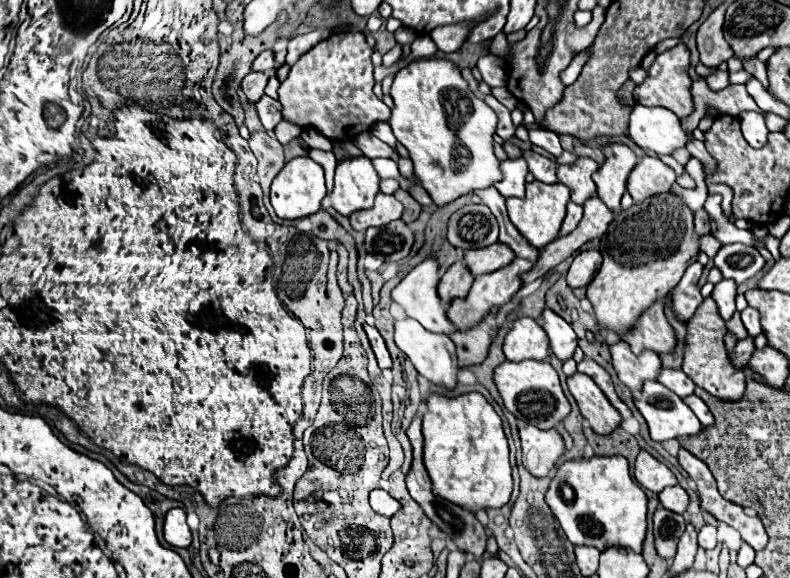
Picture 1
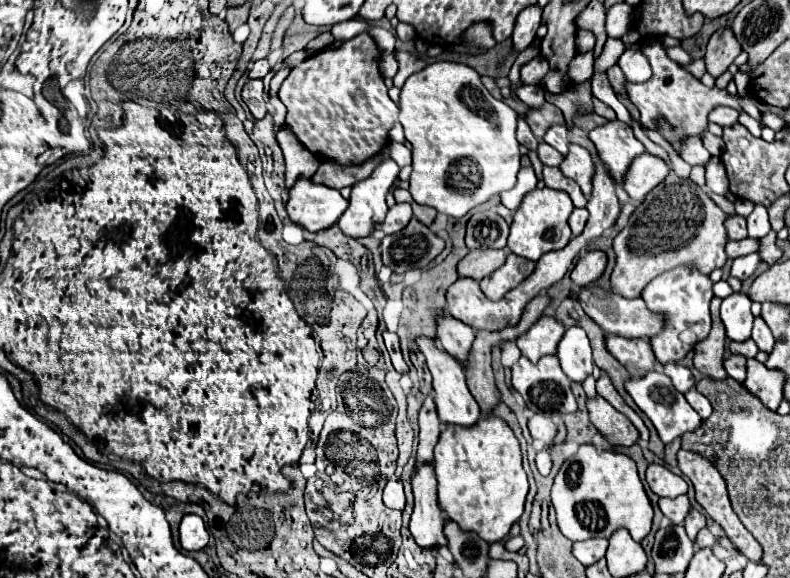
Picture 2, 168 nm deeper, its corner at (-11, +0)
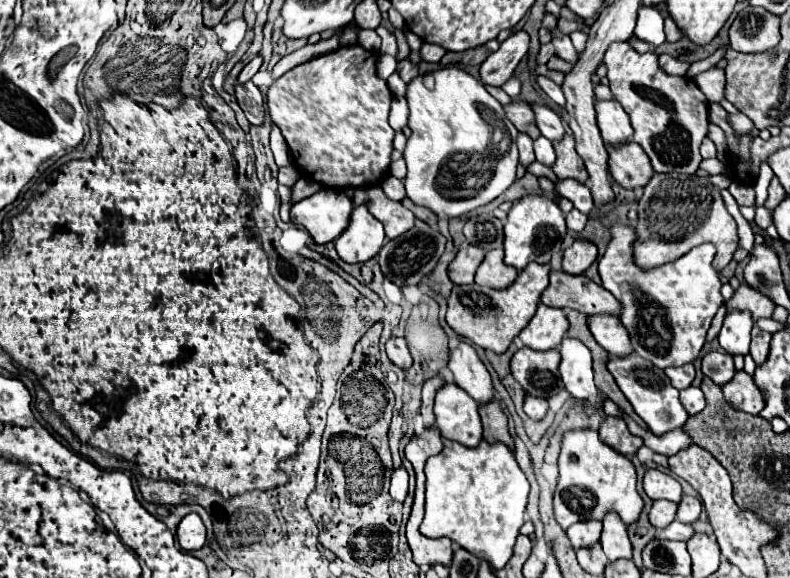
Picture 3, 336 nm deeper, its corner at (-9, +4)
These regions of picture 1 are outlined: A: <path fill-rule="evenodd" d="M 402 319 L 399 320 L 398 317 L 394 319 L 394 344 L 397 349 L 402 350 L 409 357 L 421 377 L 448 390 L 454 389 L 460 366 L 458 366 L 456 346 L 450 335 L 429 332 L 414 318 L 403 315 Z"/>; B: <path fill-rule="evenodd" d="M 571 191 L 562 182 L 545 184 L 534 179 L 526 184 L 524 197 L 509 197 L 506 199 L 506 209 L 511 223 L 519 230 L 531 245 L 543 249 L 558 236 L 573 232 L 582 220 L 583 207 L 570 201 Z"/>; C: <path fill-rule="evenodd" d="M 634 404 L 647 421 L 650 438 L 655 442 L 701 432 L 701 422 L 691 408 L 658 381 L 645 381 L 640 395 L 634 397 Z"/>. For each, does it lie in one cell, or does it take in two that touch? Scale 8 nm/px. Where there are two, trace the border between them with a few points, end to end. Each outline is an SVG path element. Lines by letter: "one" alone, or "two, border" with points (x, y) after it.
A: one
B: two, border (570, 201), (565, 207), (565, 214), (557, 232), (558, 235)
C: one

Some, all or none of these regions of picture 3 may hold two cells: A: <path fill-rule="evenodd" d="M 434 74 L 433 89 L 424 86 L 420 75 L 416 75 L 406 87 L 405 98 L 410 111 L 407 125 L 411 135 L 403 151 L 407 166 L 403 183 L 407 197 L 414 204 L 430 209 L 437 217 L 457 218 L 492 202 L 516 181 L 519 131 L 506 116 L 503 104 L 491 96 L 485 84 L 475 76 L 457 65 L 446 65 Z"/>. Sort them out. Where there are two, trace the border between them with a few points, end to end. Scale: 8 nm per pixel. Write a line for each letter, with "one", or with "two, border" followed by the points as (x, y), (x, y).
A: one

